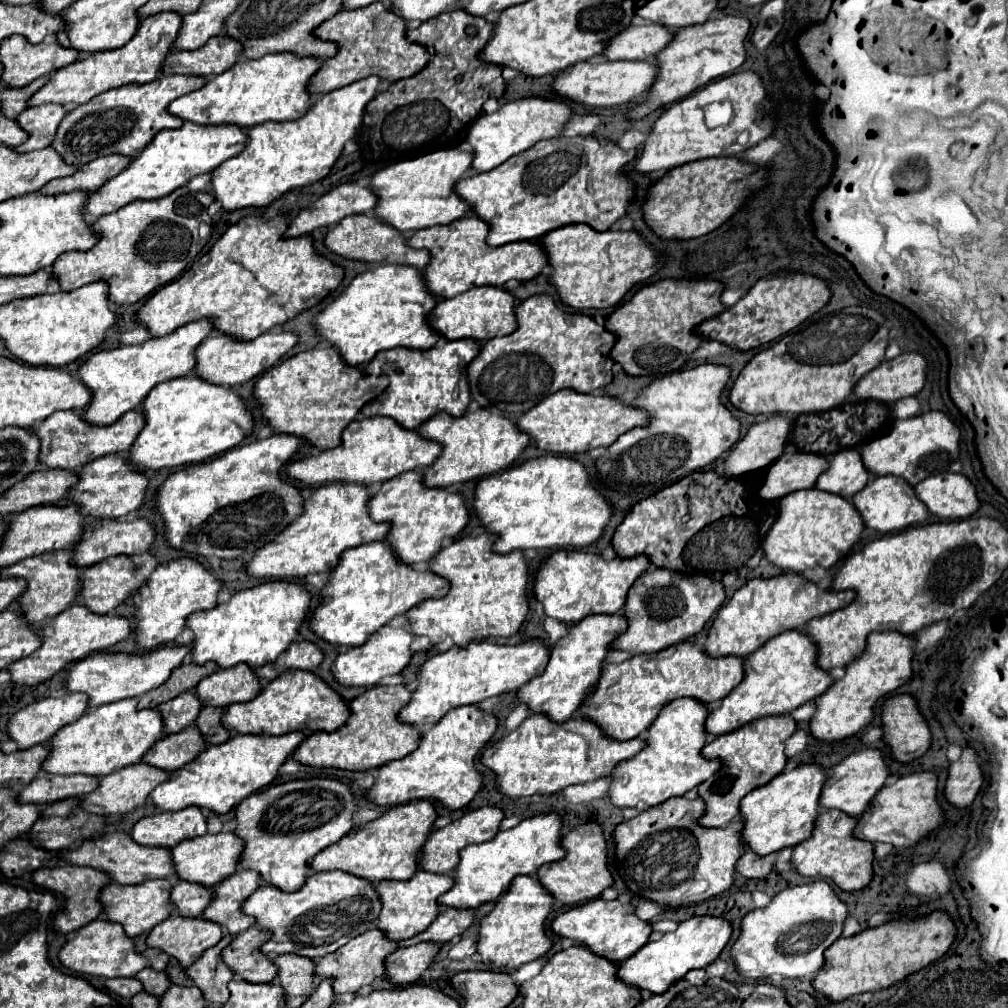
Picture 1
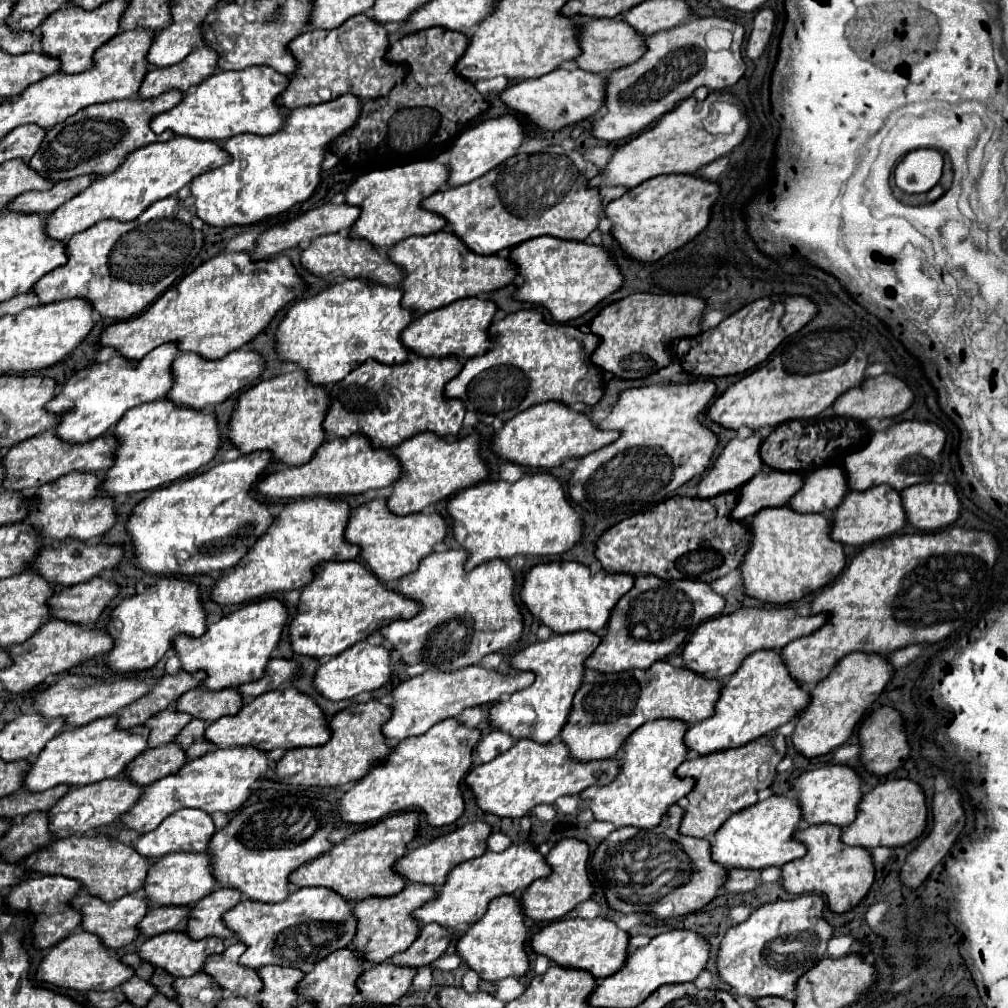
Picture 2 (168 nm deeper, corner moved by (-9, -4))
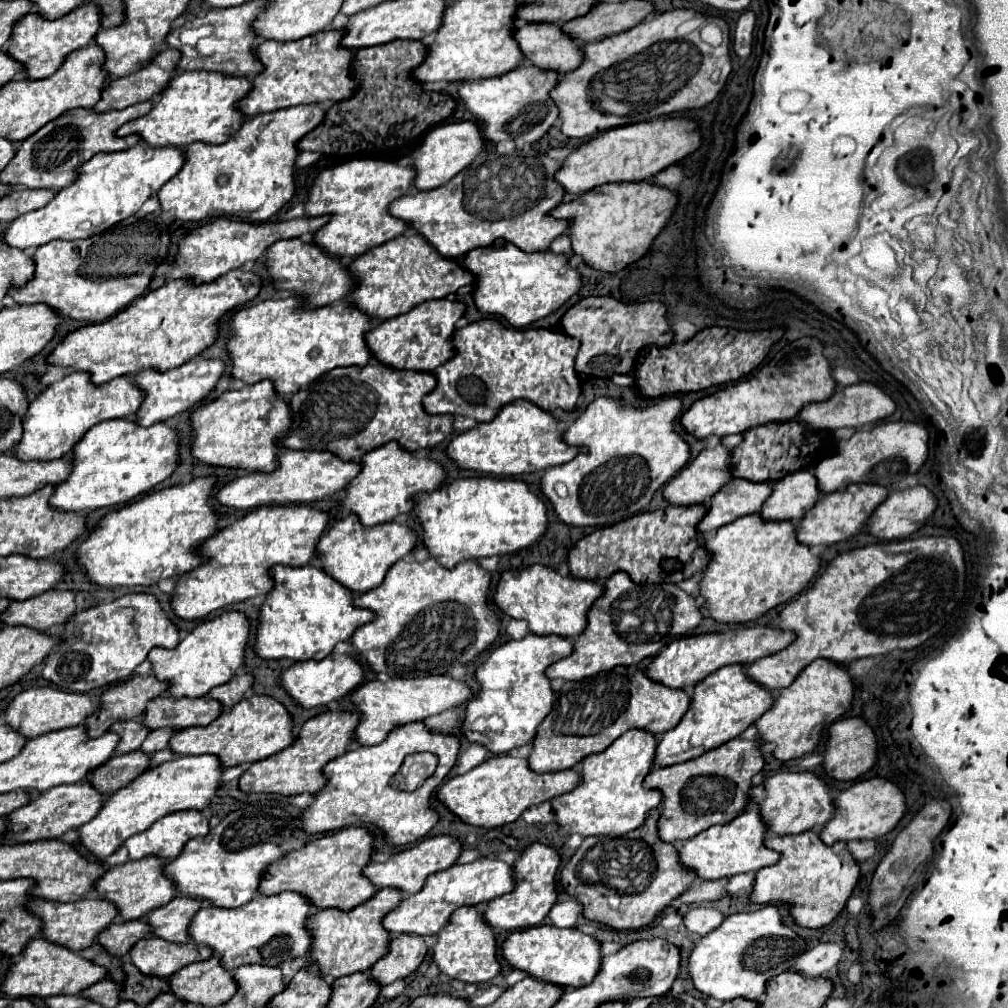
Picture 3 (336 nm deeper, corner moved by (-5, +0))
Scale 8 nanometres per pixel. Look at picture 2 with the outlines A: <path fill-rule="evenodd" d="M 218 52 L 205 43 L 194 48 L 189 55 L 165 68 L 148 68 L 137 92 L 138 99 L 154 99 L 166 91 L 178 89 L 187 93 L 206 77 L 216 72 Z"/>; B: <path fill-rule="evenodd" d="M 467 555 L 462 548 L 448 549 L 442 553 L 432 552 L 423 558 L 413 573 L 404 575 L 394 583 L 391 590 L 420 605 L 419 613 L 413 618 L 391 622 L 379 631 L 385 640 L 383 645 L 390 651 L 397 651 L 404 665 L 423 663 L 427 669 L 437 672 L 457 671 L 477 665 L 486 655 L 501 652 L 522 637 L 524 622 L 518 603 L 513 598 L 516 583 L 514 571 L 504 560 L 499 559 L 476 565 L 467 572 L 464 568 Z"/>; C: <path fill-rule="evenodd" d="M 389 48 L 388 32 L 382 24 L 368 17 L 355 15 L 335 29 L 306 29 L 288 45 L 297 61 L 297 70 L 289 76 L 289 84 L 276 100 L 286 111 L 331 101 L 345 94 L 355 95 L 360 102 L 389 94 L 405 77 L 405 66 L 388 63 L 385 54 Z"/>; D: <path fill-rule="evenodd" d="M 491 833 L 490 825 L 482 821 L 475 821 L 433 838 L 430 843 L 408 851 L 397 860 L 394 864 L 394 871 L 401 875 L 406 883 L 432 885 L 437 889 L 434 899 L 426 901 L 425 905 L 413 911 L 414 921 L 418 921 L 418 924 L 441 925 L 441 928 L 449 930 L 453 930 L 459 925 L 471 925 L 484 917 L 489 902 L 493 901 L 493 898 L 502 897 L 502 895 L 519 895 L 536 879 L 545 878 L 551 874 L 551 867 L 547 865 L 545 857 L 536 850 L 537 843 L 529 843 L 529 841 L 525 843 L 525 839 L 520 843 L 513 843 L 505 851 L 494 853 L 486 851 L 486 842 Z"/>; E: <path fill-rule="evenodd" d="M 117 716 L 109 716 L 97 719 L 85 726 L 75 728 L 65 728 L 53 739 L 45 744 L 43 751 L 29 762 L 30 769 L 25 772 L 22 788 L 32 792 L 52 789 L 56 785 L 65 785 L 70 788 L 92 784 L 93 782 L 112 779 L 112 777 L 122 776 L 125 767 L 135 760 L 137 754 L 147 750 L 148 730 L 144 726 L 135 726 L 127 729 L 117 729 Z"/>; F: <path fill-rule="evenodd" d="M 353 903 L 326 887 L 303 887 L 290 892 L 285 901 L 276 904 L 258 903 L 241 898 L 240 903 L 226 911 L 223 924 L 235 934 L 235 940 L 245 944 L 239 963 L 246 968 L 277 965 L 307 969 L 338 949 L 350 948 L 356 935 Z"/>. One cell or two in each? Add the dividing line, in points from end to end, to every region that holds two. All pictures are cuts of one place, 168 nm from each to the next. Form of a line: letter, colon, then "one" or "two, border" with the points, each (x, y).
A: one
B: one
C: one
D: two, border (486, 851), (479, 856), (469, 858), (457, 864), (446, 875), (444, 883), (437, 889)
E: one
F: one

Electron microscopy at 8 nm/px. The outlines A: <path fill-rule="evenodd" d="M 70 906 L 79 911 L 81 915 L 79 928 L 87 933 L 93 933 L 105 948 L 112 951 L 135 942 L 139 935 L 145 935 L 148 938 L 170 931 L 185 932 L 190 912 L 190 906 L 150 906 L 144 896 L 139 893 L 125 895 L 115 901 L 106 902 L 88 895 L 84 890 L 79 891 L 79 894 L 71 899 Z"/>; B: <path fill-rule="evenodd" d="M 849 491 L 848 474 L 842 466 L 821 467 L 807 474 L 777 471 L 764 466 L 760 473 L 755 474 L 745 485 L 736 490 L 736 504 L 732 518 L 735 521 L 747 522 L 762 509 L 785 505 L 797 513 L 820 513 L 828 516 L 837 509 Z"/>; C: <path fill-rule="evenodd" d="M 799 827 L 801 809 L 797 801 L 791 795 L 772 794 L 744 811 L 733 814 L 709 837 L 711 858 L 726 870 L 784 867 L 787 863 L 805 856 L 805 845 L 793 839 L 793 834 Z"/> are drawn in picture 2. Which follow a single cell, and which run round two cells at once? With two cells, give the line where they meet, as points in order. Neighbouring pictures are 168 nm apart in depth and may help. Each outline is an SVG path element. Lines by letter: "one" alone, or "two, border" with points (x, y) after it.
A: two, border (150, 906), (137, 924), (140, 934)
B: two, border (804, 474), (800, 486), (786, 504)
C: one

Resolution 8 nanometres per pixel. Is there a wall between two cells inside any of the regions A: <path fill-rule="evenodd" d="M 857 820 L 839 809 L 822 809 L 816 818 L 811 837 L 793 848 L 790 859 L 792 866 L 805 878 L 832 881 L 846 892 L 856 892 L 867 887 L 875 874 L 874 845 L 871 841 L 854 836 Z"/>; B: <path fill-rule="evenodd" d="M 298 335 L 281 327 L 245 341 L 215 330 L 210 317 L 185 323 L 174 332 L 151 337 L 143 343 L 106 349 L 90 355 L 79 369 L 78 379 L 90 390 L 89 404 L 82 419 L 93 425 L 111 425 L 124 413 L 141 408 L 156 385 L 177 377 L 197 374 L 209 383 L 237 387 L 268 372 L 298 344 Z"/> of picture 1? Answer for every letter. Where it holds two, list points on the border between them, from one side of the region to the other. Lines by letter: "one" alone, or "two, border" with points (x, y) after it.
A: one
B: two, border (215, 331), (195, 349), (195, 373)

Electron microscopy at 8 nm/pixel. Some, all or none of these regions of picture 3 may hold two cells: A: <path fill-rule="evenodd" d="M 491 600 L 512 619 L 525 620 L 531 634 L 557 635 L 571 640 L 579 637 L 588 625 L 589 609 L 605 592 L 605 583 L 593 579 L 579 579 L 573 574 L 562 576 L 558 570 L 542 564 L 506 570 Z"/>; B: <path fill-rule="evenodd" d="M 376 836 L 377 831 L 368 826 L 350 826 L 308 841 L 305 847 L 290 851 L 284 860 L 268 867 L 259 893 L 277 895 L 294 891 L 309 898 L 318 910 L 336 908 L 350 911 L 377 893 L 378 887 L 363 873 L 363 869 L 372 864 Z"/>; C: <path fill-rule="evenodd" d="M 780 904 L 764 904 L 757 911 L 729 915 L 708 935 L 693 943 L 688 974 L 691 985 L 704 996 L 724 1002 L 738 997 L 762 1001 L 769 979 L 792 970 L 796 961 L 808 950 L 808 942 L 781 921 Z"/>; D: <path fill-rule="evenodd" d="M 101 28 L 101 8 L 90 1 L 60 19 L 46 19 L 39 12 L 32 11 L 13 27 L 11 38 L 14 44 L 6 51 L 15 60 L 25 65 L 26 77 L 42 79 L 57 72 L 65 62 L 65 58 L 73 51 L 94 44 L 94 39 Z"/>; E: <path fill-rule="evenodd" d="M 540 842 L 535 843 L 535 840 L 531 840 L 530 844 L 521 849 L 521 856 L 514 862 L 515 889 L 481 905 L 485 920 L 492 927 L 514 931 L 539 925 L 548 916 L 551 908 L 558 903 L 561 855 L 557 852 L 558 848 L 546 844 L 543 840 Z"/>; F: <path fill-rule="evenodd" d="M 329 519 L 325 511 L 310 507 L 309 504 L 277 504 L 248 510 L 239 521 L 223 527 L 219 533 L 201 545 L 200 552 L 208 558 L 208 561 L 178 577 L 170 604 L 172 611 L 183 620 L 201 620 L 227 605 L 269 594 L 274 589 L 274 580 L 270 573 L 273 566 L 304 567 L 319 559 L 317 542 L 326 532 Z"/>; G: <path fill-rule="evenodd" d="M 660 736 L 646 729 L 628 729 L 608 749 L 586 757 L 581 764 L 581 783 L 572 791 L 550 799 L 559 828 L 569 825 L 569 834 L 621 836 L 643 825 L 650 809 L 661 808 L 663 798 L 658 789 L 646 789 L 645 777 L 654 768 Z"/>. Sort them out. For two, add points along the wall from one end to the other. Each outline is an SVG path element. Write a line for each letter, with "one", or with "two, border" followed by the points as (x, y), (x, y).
A: one
B: one
C: one
D: one
E: one
F: one
G: one

